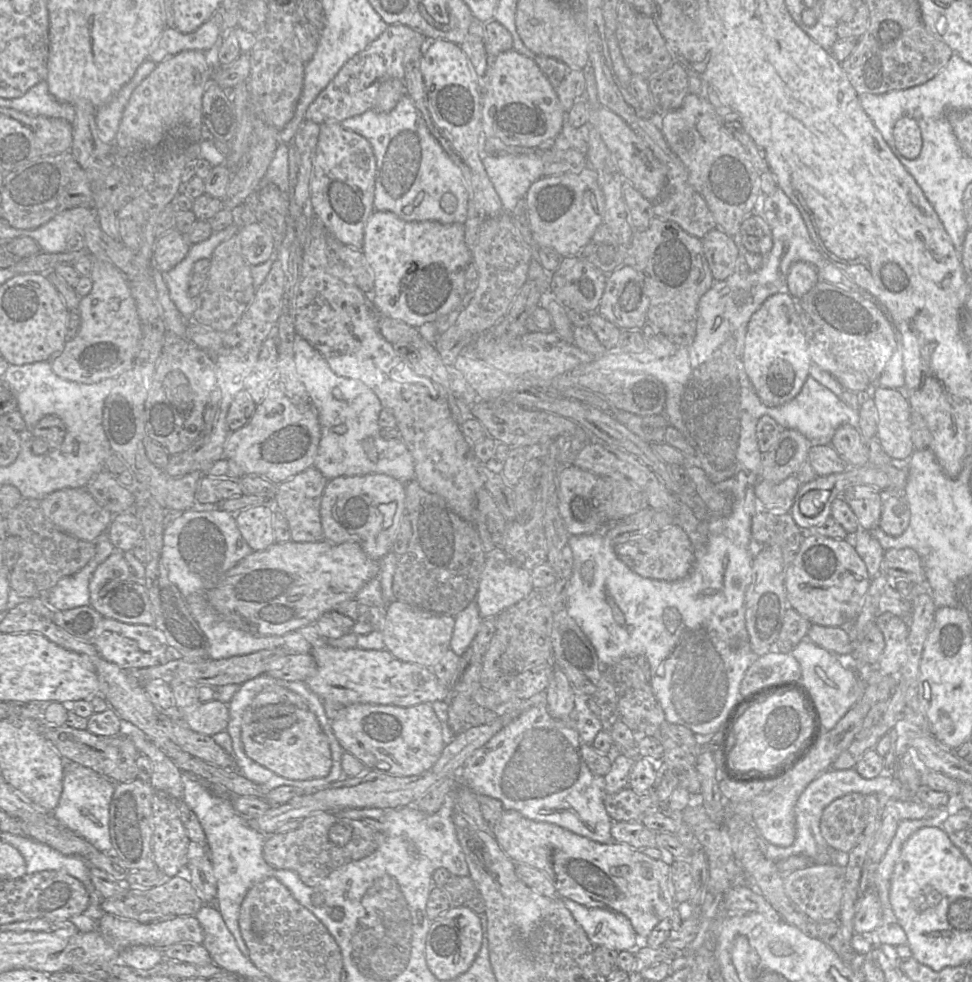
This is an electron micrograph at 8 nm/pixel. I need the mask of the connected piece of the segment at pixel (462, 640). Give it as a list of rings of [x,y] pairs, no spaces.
[[[476,600],[469,603],[454,618],[455,625],[449,649],[462,656],[470,647],[484,619],[480,616]]]

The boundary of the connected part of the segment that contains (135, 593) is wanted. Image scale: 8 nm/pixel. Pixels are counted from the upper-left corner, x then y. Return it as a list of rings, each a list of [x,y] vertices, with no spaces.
[[[114,550],[104,562],[98,565],[89,582],[89,593],[89,605],[103,617],[130,624],[154,624],[152,607],[143,580],[133,574],[120,550]]]

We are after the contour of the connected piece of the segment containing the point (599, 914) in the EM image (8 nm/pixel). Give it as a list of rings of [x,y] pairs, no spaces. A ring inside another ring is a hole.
[[[570,899],[563,901],[595,947],[604,946],[618,952],[634,953],[637,950],[636,932],[625,915],[602,908],[588,908]]]

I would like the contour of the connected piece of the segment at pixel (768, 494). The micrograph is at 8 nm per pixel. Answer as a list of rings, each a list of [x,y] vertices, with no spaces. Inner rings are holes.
[[[795,475],[778,484],[760,480],[755,486],[755,494],[765,509],[790,513],[801,485]]]

